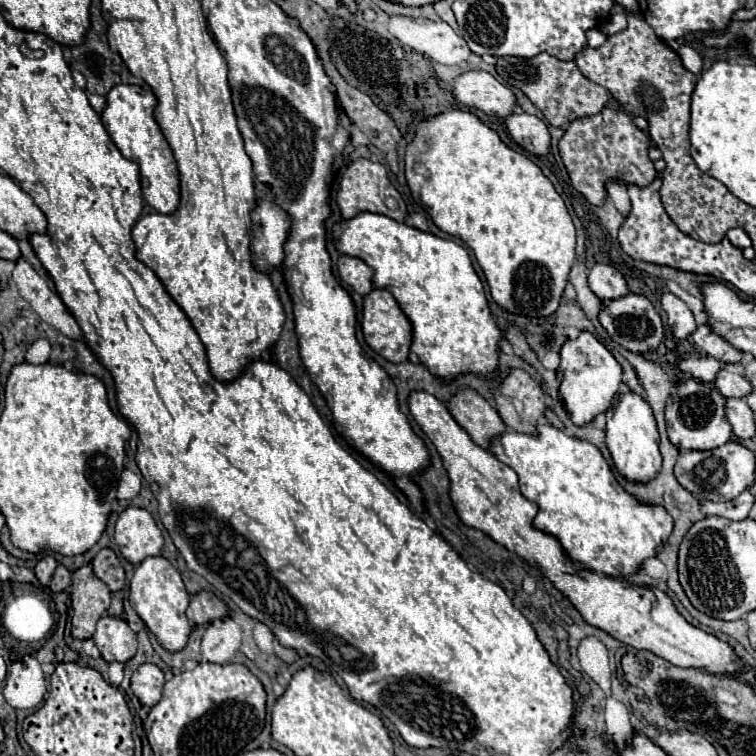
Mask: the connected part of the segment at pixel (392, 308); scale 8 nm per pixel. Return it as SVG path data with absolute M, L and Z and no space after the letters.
M373 289L369 295L365 295L361 329L363 329L363 337L365 337L367 345L375 353L379 353L381 357L385 357L391 363L403 363L403 361L407 361L409 347L411 347L411 323L403 315L403 311L399 309L395 297L389 291L385 291L385 289Z

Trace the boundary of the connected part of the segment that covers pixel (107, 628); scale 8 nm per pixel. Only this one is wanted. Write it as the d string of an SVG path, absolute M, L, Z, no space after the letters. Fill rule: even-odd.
M101 617L93 635L93 643L99 647L101 657L107 663L125 663L137 653L137 635L119 617Z

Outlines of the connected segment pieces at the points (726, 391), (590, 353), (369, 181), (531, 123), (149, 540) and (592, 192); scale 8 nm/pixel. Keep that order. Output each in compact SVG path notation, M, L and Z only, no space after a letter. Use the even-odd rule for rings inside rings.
M723 367L717 373L715 387L719 389L719 393L723 397L745 397L745 395L749 395L753 391L751 385L747 385L747 381L743 381L743 375L737 369L731 371L729 367Z
M581 331L575 341L567 339L565 345L561 347L561 365L559 365L559 369L557 369L557 379L561 381L561 385L559 385L559 397L561 397L563 405L565 405L565 409L567 409L569 417L571 417L571 421L573 421L575 425L583 427L583 425L589 425L599 413L605 413L605 411L609 409L611 401L615 399L615 395L617 395L619 389L621 389L621 375L623 375L621 365L615 361L615 357L613 357L591 333Z
M355 159L355 161L349 163L349 167L345 169L343 179L339 183L339 191L335 195L335 201L337 201L339 209L341 209L343 219L351 219L361 211L381 213L381 215L387 215L387 217L391 217L395 221L403 221L405 215L407 215L407 209L405 209L405 203L403 203L401 195L397 193L397 189L391 185L391 181L387 177L387 169L381 163L373 163L369 159ZM387 197L393 197L397 201L397 209L387 207L387 203L385 203Z
M515 111L509 117L505 117L505 125L509 135L517 145L521 145L525 151L533 155L547 155L551 147L551 135L547 125L525 111Z
M129 507L117 519L115 543L129 563L139 565L145 557L161 553L163 535L151 513L139 507Z
M605 107L597 115L575 119L569 125L569 129L559 141L559 155L569 173L571 185L589 203L603 205L607 179L621 179L627 185L635 183L639 187L645 187L657 177L653 161L647 157L649 147L651 147L649 137L635 127L627 113Z

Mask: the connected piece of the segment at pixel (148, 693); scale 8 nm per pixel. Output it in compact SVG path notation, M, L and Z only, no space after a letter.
M143 663L131 677L131 691L141 701L141 705L153 707L161 699L163 683L165 683L163 671L157 665Z

